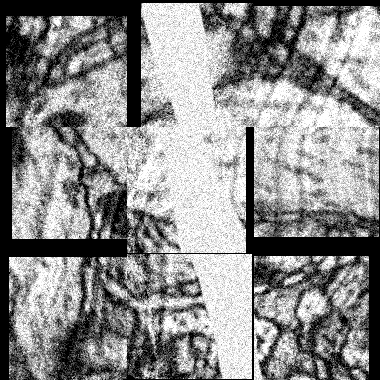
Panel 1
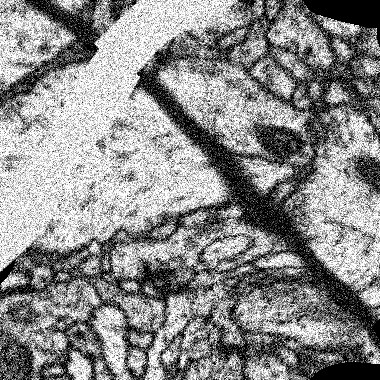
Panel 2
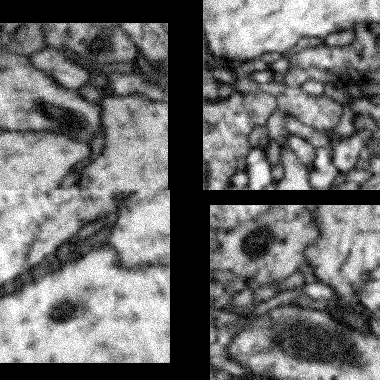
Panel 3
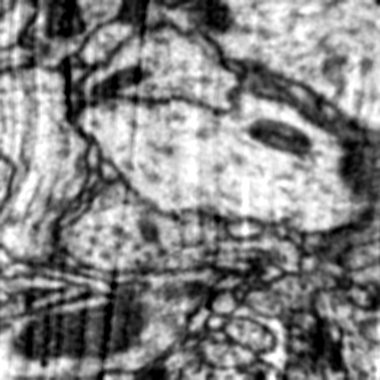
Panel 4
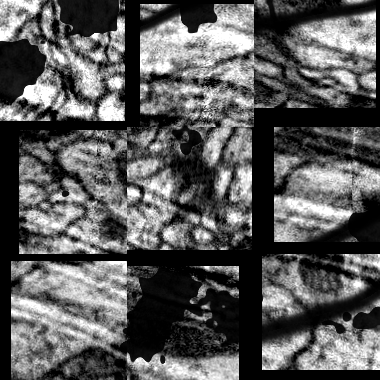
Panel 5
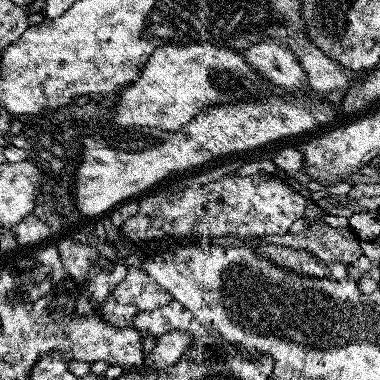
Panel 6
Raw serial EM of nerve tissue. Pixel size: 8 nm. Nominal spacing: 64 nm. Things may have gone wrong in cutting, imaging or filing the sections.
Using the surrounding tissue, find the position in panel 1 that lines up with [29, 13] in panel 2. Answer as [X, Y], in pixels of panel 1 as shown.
[372, 49]

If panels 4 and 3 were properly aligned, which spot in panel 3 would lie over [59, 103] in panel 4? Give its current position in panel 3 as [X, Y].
[111, 132]

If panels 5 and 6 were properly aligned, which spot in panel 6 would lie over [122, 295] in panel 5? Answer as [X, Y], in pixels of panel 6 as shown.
[119, 33]

